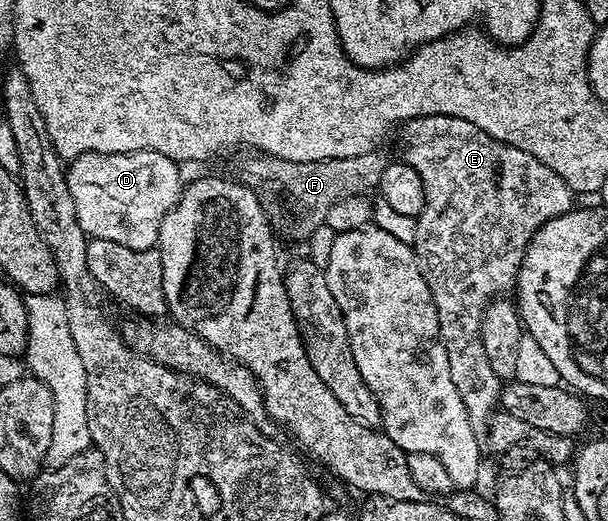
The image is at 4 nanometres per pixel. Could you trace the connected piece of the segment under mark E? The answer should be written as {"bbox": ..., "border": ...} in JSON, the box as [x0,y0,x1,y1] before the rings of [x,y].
{"bbox":[399,116,575,426],"border":[[[420,116],[414,120],[404,121],[400,125],[399,131],[401,131],[401,144],[405,147],[403,160],[414,167],[415,173],[419,174],[425,195],[422,212],[415,218],[417,229],[411,247],[413,253],[417,255],[417,265],[431,290],[435,310],[439,314],[439,334],[443,346],[447,350],[447,366],[451,366],[451,382],[455,382],[455,390],[459,390],[459,398],[463,398],[463,406],[467,406],[467,414],[471,418],[471,422],[475,426],[485,426],[488,425],[493,413],[498,411],[503,381],[496,376],[495,370],[491,370],[491,362],[487,362],[487,353],[483,350],[483,338],[481,337],[481,316],[491,298],[501,298],[514,291],[517,274],[521,269],[521,262],[531,238],[543,225],[551,222],[551,218],[559,218],[563,214],[573,211],[575,193],[567,186],[567,182],[563,182],[563,178],[559,178],[559,174],[555,174],[555,170],[551,170],[551,166],[547,166],[543,162],[539,162],[539,158],[527,154],[527,150],[519,150],[515,146],[491,138],[491,134],[479,130],[479,126],[475,126],[475,122],[463,122],[463,118],[454,116]]]}

